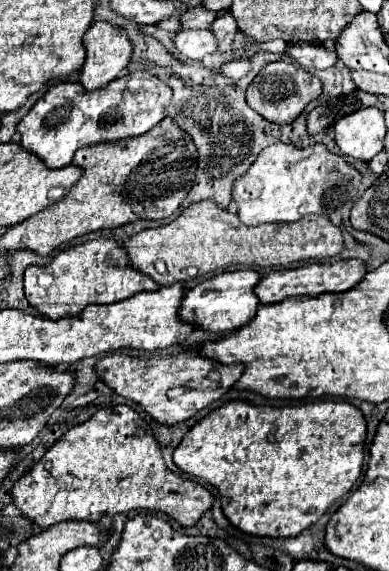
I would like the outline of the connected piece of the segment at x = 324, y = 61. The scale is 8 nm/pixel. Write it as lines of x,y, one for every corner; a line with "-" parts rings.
290,45
286,53
304,69
328,69
336,59
336,53
326,51
324,45

